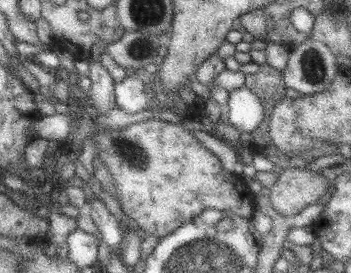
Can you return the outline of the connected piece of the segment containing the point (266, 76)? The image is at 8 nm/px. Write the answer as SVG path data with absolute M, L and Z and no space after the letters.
M266 62L255 73L245 75L245 86L250 88L261 102L265 116L283 97L291 94L284 85L282 71L277 71Z

